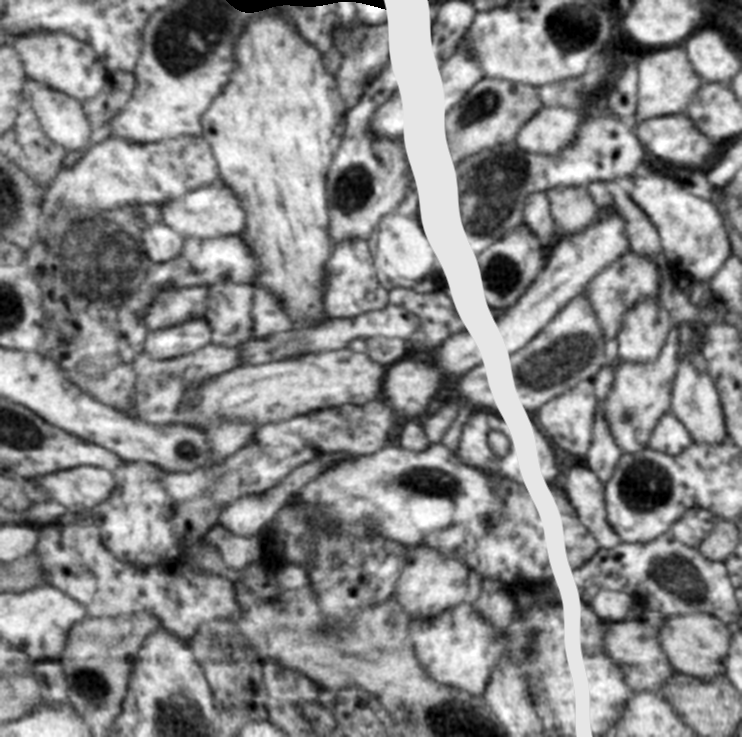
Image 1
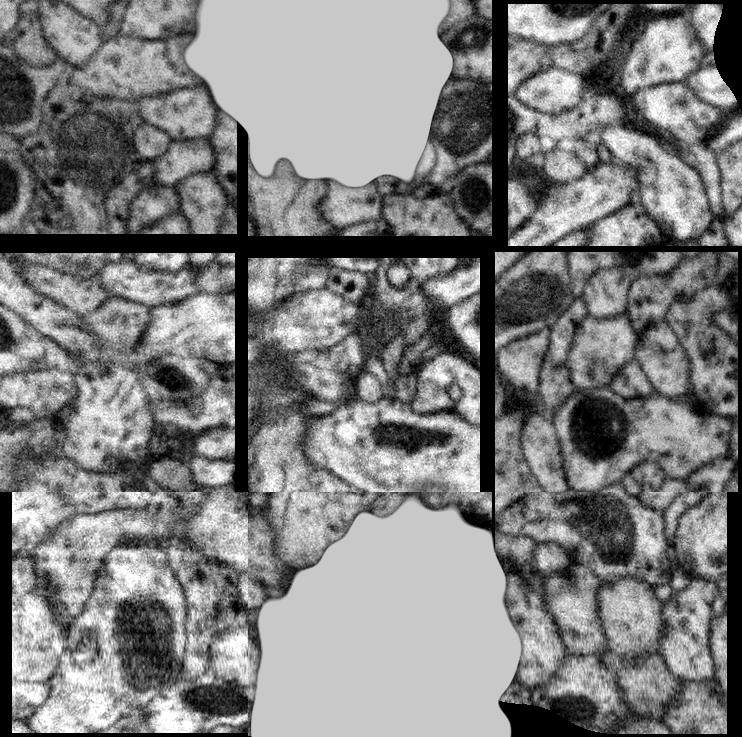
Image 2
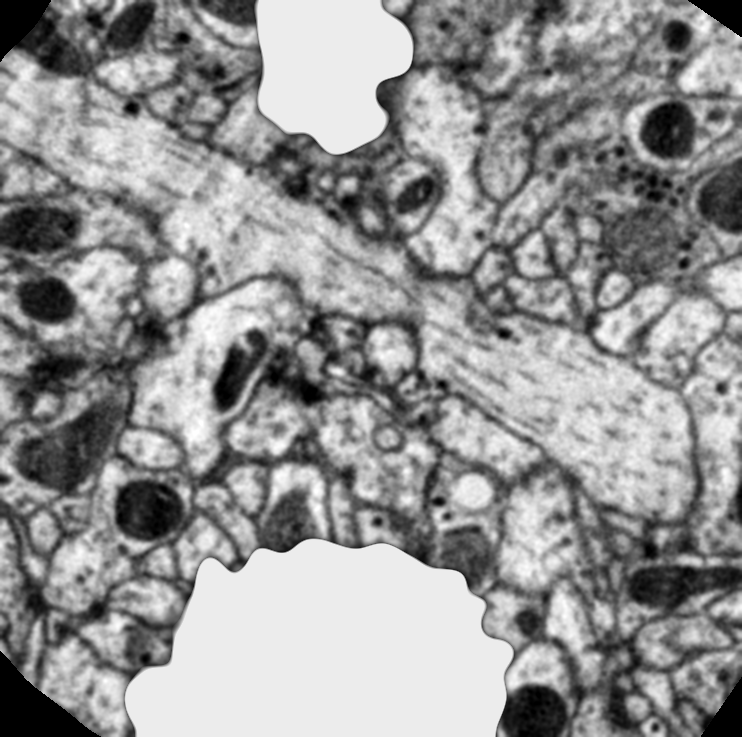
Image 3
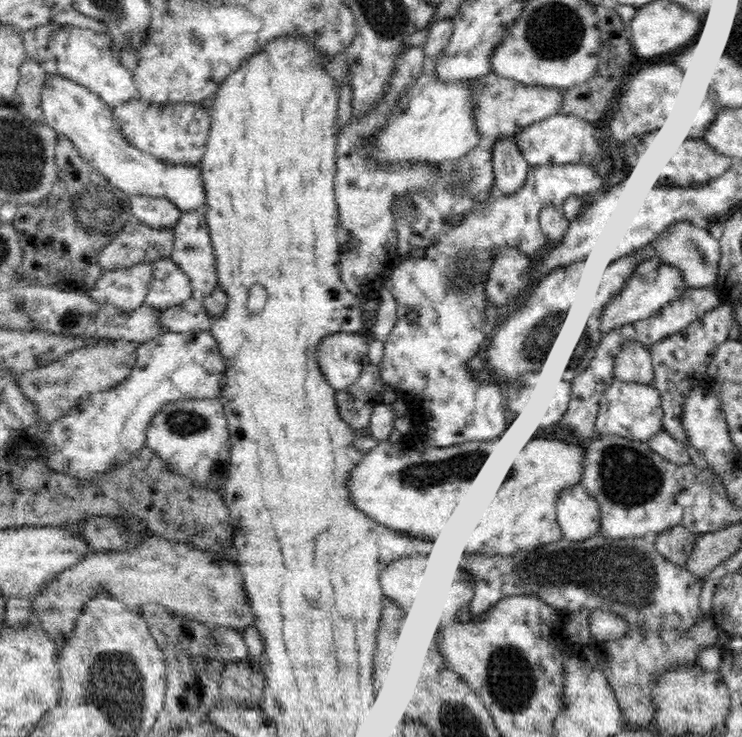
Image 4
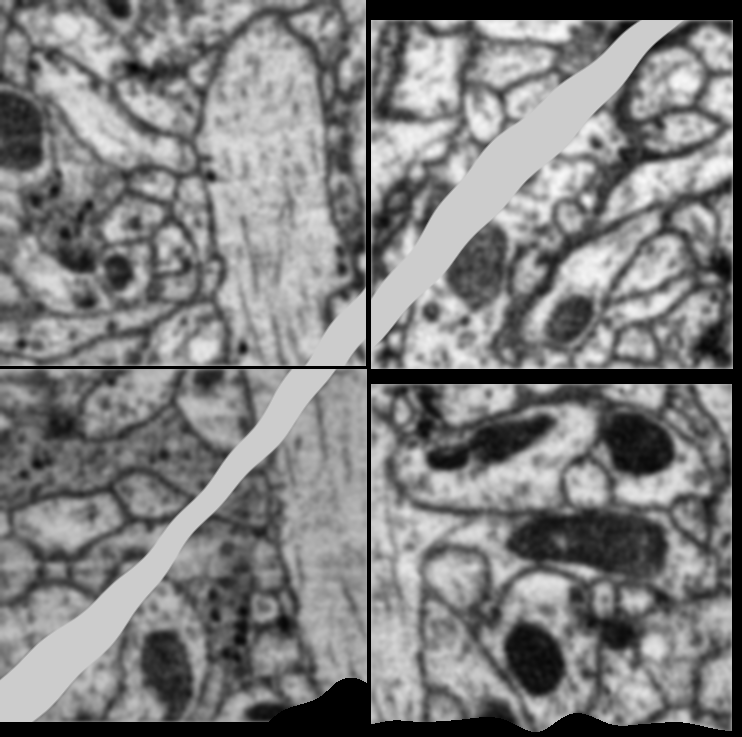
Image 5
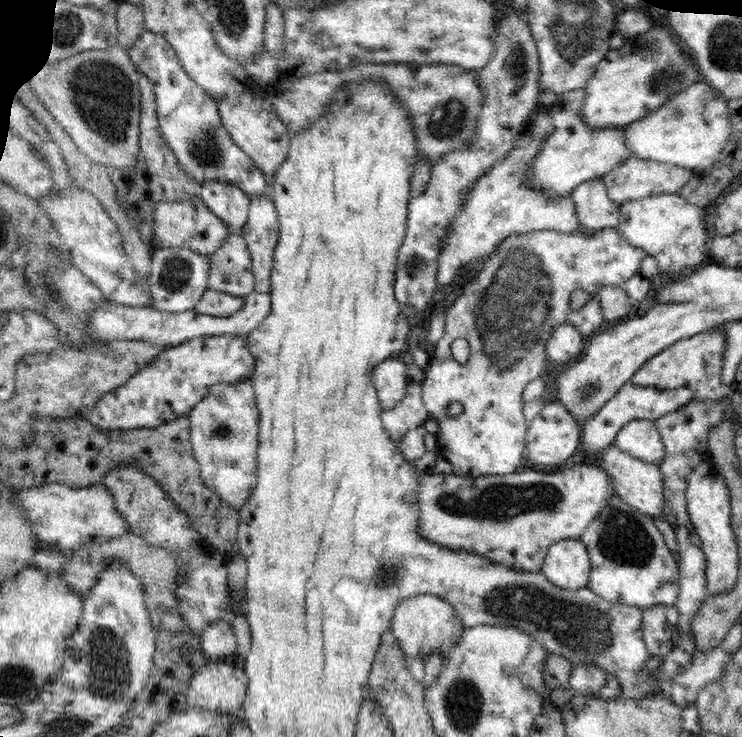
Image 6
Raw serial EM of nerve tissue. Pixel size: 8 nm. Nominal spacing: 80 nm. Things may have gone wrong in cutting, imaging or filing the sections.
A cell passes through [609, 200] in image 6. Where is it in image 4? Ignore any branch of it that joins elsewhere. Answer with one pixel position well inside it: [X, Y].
[511, 169]

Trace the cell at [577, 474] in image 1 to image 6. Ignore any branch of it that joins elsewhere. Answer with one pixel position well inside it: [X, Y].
[569, 566]

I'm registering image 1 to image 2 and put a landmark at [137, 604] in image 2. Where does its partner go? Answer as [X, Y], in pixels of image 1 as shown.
[167, 703]

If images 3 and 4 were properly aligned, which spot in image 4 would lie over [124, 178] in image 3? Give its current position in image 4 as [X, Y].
[343, 675]

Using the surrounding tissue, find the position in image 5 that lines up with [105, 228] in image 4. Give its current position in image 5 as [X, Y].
[111, 201]

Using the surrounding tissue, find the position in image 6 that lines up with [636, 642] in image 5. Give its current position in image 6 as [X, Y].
[568, 720]

